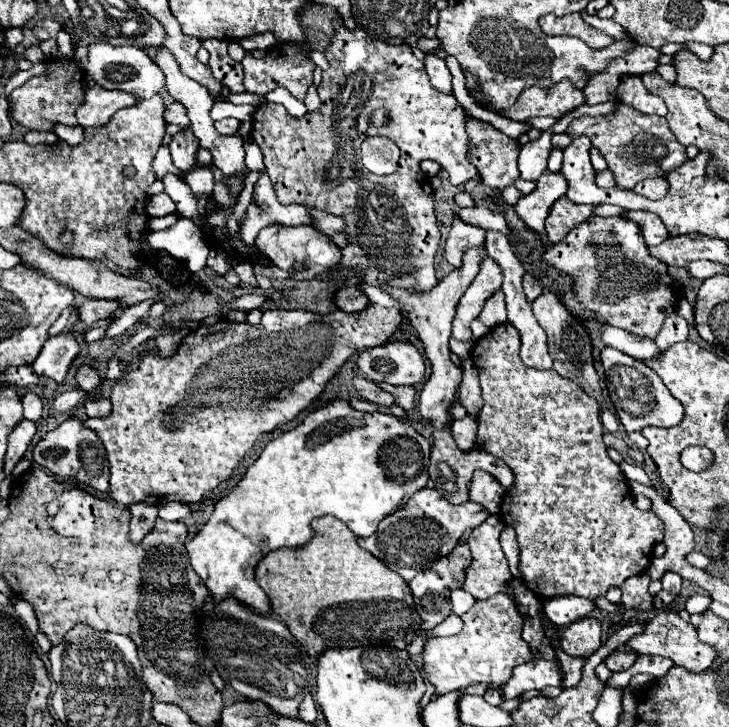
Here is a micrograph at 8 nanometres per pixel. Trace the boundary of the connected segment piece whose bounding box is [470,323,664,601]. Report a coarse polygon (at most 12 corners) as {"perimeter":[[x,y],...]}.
{"perimeter":[[474,343],[480,449],[540,601],[604,597],[664,525],[608,457],[600,405]]}

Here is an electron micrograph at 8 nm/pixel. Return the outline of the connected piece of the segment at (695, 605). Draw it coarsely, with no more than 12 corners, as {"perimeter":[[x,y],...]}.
{"perimeter":[[694,595],[687,599],[689,614],[701,614],[708,609],[710,596]]}

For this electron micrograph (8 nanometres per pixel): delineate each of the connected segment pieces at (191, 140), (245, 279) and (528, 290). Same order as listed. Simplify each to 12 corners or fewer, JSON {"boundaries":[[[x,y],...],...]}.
{"boundaries":[[[190,129],[168,145],[178,169],[196,169],[200,143]],[[249,261],[234,262],[242,283],[256,283],[253,266]],[[524,275],[524,295],[532,303],[540,293],[538,279]]]}

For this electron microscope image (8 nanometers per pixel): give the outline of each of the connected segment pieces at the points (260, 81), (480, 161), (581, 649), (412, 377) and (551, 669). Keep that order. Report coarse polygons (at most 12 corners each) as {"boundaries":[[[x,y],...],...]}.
{"boundaries":[[[280,43],[262,59],[246,53],[244,87],[266,95],[286,87],[302,101],[314,63]],[[466,115],[468,157],[486,187],[520,177],[520,143]],[[594,617],[574,621],[560,633],[562,651],[588,659],[602,645]],[[408,341],[364,349],[362,375],[390,385],[424,379],[424,359]],[[532,659],[500,687],[504,699],[560,685],[554,661]]]}

